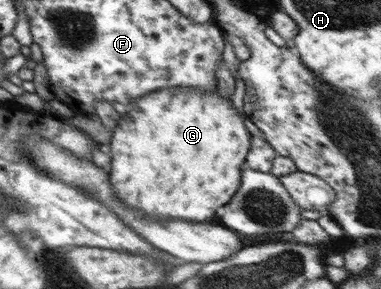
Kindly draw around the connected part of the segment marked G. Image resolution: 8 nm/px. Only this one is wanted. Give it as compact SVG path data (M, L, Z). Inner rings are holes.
M215 86L209 90L165 87L128 102L126 110L112 132L110 143L109 182L117 198L155 217L179 217L193 222L213 219L215 209L229 203L237 193L251 147L252 135L245 126L245 117L237 112L231 98L217 92Z

